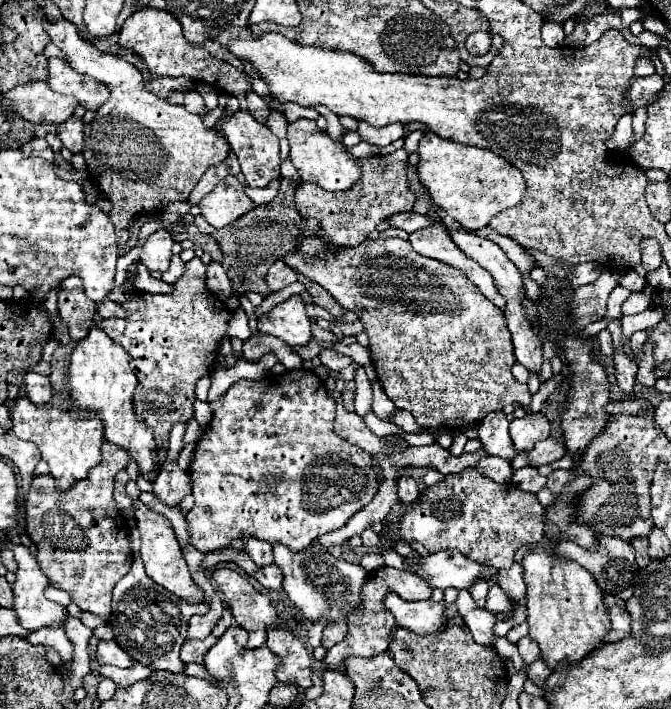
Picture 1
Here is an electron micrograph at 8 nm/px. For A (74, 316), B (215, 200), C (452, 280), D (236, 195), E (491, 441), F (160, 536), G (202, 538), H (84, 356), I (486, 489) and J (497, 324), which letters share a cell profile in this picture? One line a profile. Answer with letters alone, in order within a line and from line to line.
A
B D
C J
E
F
G
H
I

